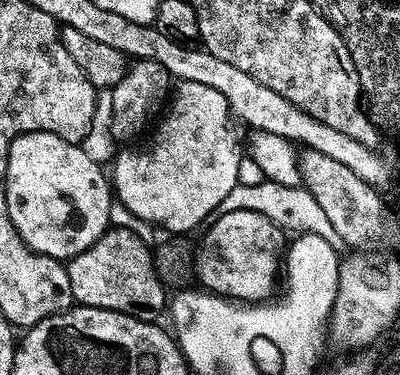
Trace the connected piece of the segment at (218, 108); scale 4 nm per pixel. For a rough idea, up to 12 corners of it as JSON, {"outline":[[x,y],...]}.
{"outline":[[173,86],[147,153],[115,159],[140,219],[186,235],[239,185],[228,99]]}

